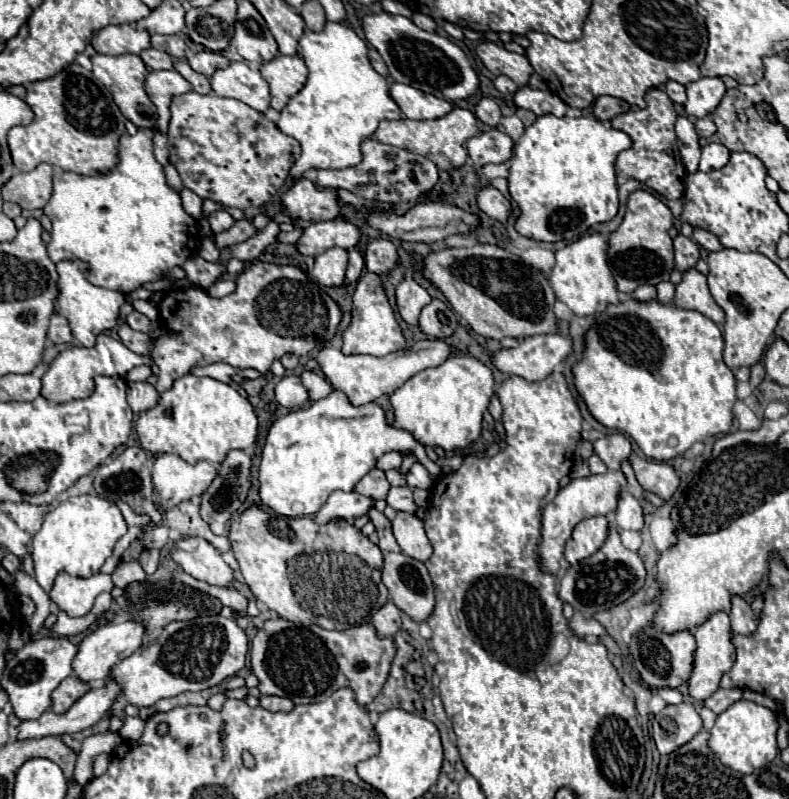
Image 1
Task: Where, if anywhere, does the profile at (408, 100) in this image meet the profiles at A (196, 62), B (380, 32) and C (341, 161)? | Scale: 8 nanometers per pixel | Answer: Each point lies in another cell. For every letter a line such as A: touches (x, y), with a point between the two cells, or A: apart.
A: apart
B: touches (424, 91)
C: touches (395, 101)

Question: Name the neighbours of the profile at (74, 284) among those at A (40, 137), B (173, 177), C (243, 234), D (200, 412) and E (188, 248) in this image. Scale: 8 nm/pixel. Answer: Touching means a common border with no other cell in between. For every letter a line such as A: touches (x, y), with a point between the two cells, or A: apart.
A: apart
B: apart
C: apart
D: apart
E: touches (88, 275)

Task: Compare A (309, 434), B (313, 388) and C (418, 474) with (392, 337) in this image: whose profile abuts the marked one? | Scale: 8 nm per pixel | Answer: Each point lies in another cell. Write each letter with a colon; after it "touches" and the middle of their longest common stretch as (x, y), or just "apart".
A: apart
B: apart
C: apart

